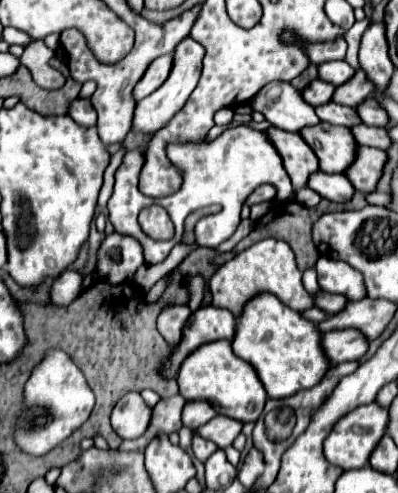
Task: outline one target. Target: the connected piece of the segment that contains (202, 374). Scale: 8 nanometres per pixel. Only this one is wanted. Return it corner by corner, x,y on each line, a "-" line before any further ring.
228,340
210,342
190,352
178,370
176,380
180,386
180,394
186,400
206,400
214,406
218,414
230,416
240,422
256,422
268,398
254,368
248,362
234,356

